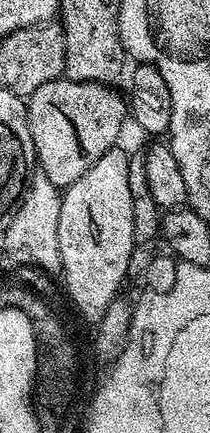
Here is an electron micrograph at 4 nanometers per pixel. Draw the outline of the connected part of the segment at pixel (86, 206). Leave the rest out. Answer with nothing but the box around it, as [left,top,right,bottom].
[60,146,136,316]

